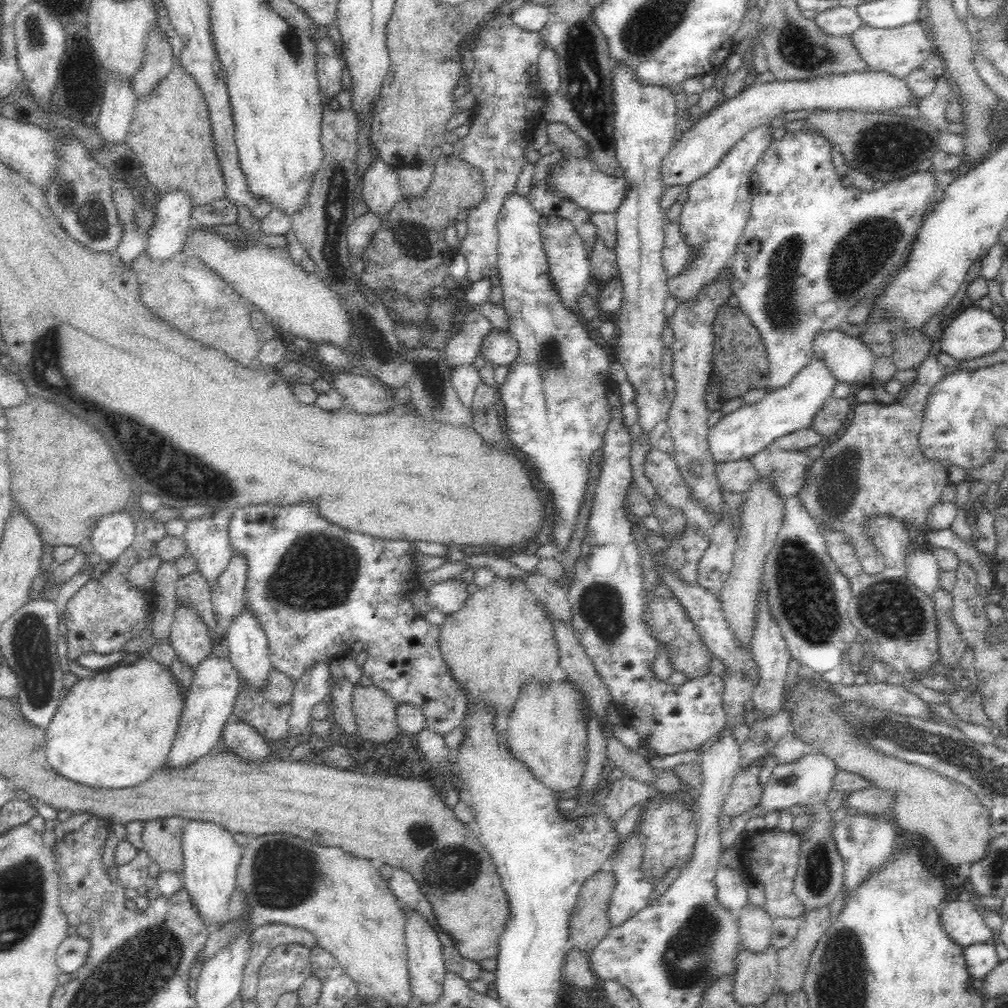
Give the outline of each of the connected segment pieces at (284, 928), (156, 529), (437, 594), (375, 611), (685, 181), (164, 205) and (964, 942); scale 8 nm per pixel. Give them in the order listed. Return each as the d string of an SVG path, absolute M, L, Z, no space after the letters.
M264 924L251 932L251 949L239 990L242 1000L255 1000L261 973L269 962L272 949L287 944L300 944L312 950L317 938L306 929L287 924Z
M145 514L135 521L135 540L101 579L91 578L68 600L64 617L67 627L67 658L76 660L80 654L97 652L110 654L122 651L124 646L136 638L146 628L148 613L152 608L151 595L136 588L128 580L128 572L133 564L157 555L157 546L166 536L166 526Z
M455 577L434 584L427 590L429 608L436 609L444 616L460 610L469 597L466 586L465 582Z
M298 502L288 506L277 506L272 504L248 505L242 508L231 510L231 521L229 524L230 549L234 555L241 555L247 560L248 572L245 580L244 604L247 609L258 619L262 630L267 636L268 654L271 665L278 672L287 674L292 682L298 682L298 678L316 662L322 660L330 661L340 650L346 650L353 642L362 642L367 651L367 658L363 672L367 678L372 679L375 687L385 690L397 703L408 703L420 708L424 713L426 726L441 734L443 737L454 728L459 727L464 719L467 708L467 694L453 678L447 664L444 662L439 644L440 631L435 624L430 624L425 618L413 614L411 598L414 592L420 590L418 575L412 574L412 561L416 555L412 549L412 541L408 540L384 540L375 536L360 532L352 532L346 528L336 526L328 522L317 512L317 506L313 502Z
M852 72L842 76L826 76L814 80L776 80L747 86L734 98L721 100L710 112L683 131L683 137L672 146L672 153L666 154L660 166L662 185L689 185L701 176L708 174L727 155L727 152L750 130L772 122L782 110L841 111L855 110L893 113L898 106L918 104L920 98L914 96L904 78L888 75L888 72Z
M181 188L170 190L168 194L160 195L156 204L153 225L147 232L145 252L158 263L164 263L176 252L186 249L186 234L192 226L190 210L193 200Z
M946 902L940 909L944 932L962 947L984 943L994 934L969 902Z

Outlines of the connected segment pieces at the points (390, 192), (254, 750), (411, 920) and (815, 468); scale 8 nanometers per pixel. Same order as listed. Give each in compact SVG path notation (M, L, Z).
M375 152L360 185L360 198L366 202L368 210L375 212L380 220L384 220L392 206L402 198L398 175Z
M229 720L225 724L221 739L220 748L235 754L245 762L264 762L274 750L270 748L264 736L242 720Z
M404 908L405 939L408 949L408 974L411 998L420 1000L421 1004L434 1004L442 996L444 974L447 973L443 948L436 934L436 927L432 926L417 910Z
M937 347L919 364L916 368L917 375L915 377L914 384L906 388L907 391L897 398L895 404L881 405L876 402L868 402L868 404L859 403L858 406L854 408L854 418L852 418L850 426L848 426L847 430L836 442L829 444L823 449L822 456L813 460L812 466L807 470L802 488L800 488L796 494L797 499L802 503L807 514L809 514L818 525L823 524L823 526L827 526L830 530L843 532L847 538L851 539L852 545L854 545L854 551L856 551L856 557L866 574L880 574L880 572L884 570L884 556L880 553L880 550L876 549L876 546L872 541L872 537L868 537L868 535L866 535L866 525L864 525L866 524L866 520L868 520L868 518L872 518L872 516L892 516L897 518L900 522L903 522L905 526L908 524L917 524L918 526L922 526L926 533L927 529L924 526L924 522L926 522L926 518L928 518L928 510L930 510L936 502L940 501L940 494L942 494L944 486L948 485L952 481L952 470L948 468L948 466L945 466L945 464L942 464L937 460L928 460L927 458L924 458L918 448L919 434L921 431L922 421L924 421L924 410L926 410L928 396L931 396L934 385L938 384L940 378L942 378L942 376L946 376L946 373L948 372L948 369L938 362L938 359L936 358L938 356L938 352L940 352L940 350Z

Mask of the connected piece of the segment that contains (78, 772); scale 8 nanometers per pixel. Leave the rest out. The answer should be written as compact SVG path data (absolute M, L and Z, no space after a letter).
M145 657L129 665L116 664L92 677L77 679L45 728L48 765L64 779L88 787L120 789L137 786L166 766L184 705L182 689L170 668Z

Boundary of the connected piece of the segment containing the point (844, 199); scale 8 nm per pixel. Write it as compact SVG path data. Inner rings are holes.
M807 129L787 131L781 140L772 141L770 146L760 156L758 164L755 166L756 176L758 176L759 193L752 196L750 216L744 226L742 238L738 242L738 248L734 250L732 268L732 295L738 298L738 307L744 315L748 316L752 325L758 330L767 351L769 368L767 371L766 390L775 390L790 384L790 380L800 372L806 364L814 357L813 345L815 339L821 334L832 330L838 330L839 325L845 323L852 307L860 304L868 296L885 282L885 278L895 269L896 265L902 260L906 246L914 236L918 234L926 217L926 206L934 199L936 192L936 177L934 171L916 171L902 180L894 180L877 185L870 191L860 191L857 187L842 186L840 176L836 175L832 163L832 145L820 134L811 132Z

